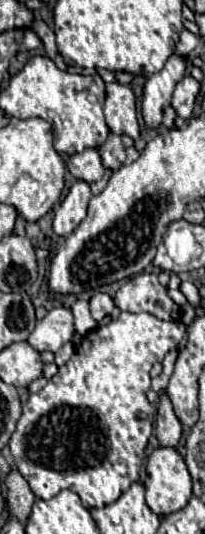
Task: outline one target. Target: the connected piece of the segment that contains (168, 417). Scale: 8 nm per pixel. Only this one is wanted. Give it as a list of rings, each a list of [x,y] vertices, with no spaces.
[[[160,395],[158,401],[158,417],[156,417],[156,439],[160,447],[176,447],[182,437],[182,423],[172,411],[172,403],[168,395]]]

